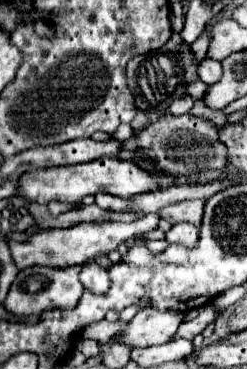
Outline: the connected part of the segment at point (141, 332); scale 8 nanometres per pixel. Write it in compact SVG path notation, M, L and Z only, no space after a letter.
M154 307L142 309L122 331L120 343L128 343L130 347L162 345L176 335L182 321L184 315L180 311L160 311Z

